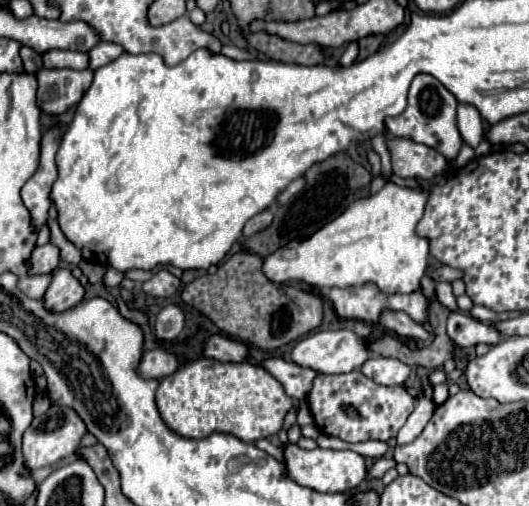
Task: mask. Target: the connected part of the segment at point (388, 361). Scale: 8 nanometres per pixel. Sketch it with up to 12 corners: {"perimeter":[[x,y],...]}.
{"perimeter":[[371,356],[361,372],[383,386],[405,386],[411,368]]}

